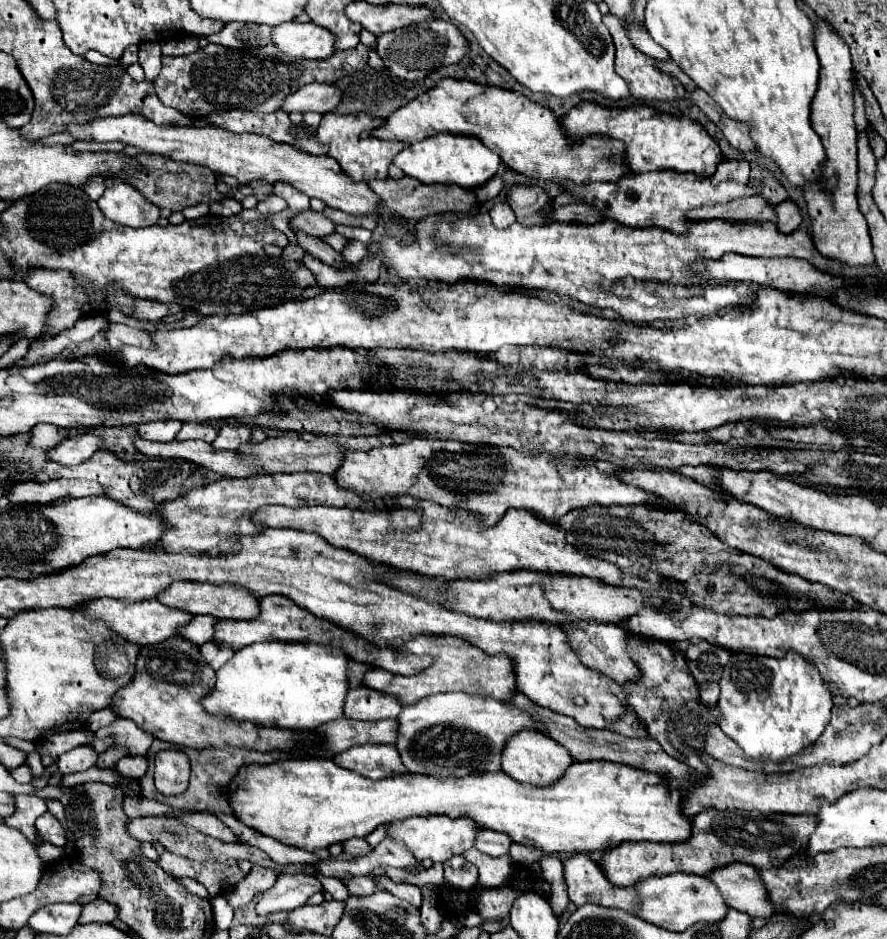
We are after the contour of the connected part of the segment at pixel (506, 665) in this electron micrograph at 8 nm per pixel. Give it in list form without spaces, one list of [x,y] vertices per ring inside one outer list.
[[[417,636],[409,640],[409,650],[413,654],[427,654],[433,656],[437,662],[433,662],[429,668],[415,676],[393,676],[391,672],[385,672],[381,668],[373,668],[365,674],[363,684],[379,690],[395,694],[401,704],[415,704],[417,700],[439,694],[439,692],[467,692],[467,694],[485,694],[493,696],[497,700],[509,700],[517,694],[517,684],[513,680],[513,660],[509,656],[485,656],[485,652],[465,644],[465,640],[457,638],[439,638],[439,636]]]

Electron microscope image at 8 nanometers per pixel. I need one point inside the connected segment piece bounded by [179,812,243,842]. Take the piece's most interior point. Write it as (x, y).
(207, 823)

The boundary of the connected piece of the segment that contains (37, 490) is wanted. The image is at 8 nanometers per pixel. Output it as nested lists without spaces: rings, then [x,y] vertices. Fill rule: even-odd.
[[[47,480],[47,482],[19,482],[13,488],[9,488],[9,500],[23,504],[23,502],[35,502],[35,504],[49,504],[55,502],[61,496],[101,496],[103,488],[97,482],[85,482],[85,480]]]

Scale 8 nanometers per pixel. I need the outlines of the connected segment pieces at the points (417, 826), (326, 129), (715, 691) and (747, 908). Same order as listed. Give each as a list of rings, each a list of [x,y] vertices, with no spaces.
[[[413,816],[401,822],[393,822],[389,828],[389,838],[401,840],[417,860],[431,858],[433,862],[445,862],[449,856],[463,854],[473,846],[473,840],[477,836],[479,828],[473,826],[473,820],[465,820],[463,816],[459,818],[449,818],[449,816]]]
[[[327,112],[327,114],[323,114],[323,120],[321,120],[321,124],[319,124],[319,128],[317,128],[317,138],[321,140],[321,142],[325,142],[325,144],[329,144],[331,148],[329,148],[329,156],[333,156],[337,162],[339,162],[339,166],[343,168],[343,172],[349,176],[349,178],[353,178],[353,180],[373,180],[373,178],[387,178],[387,168],[389,168],[389,164],[393,162],[393,158],[395,158],[395,154],[399,152],[399,150],[403,150],[405,148],[405,144],[403,142],[387,142],[387,140],[379,140],[379,138],[375,138],[375,136],[361,136],[363,132],[367,132],[367,130],[373,130],[373,128],[379,128],[385,120],[383,118],[371,118],[371,124],[369,124],[369,128],[361,128],[363,124],[359,122],[361,118],[367,118],[365,114],[361,114],[361,116],[353,116],[351,114],[351,118],[349,116],[339,116],[339,114],[333,114],[333,112]]]
[[[705,682],[699,686],[701,688],[701,702],[707,706],[717,704],[719,700],[719,684],[717,682]]]
[[[735,862],[713,870],[709,878],[717,884],[731,908],[751,918],[771,918],[777,914],[777,908],[769,908],[765,900],[765,884],[761,884],[761,872],[757,868]]]

